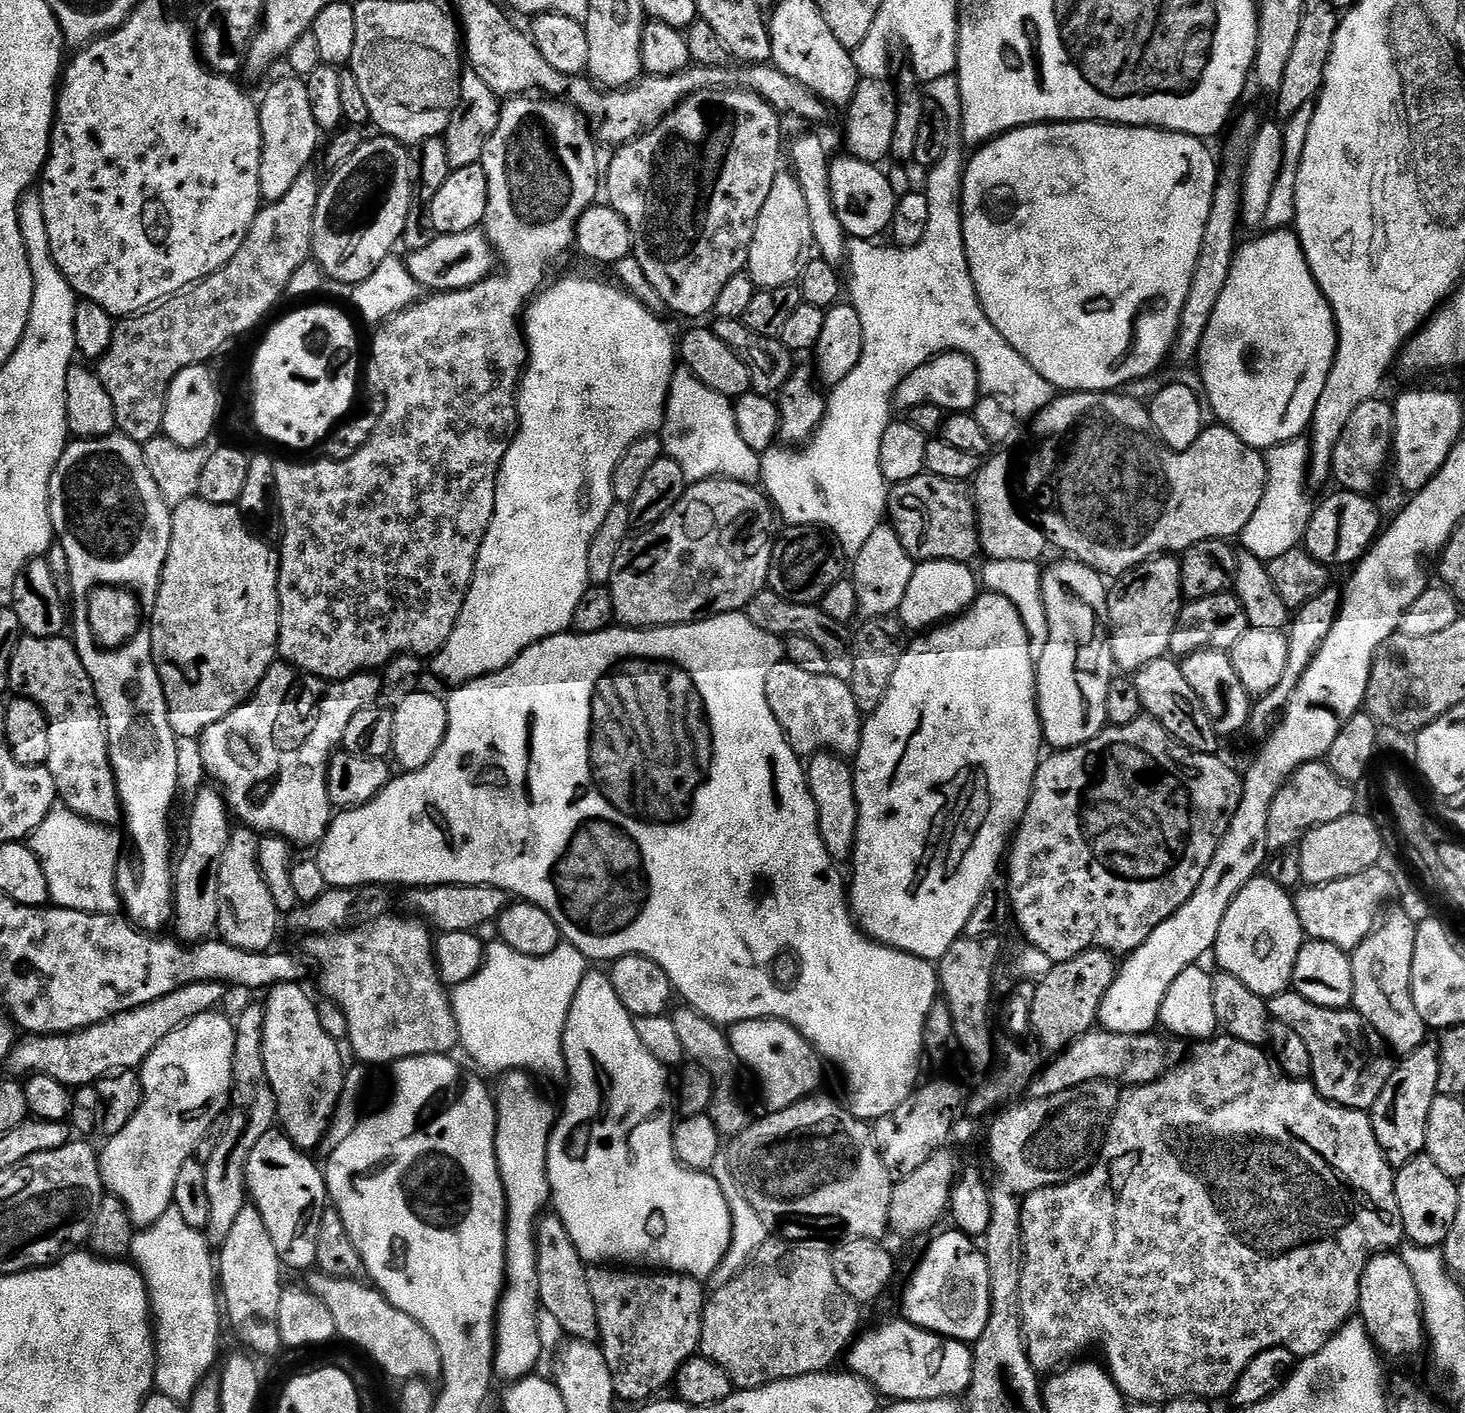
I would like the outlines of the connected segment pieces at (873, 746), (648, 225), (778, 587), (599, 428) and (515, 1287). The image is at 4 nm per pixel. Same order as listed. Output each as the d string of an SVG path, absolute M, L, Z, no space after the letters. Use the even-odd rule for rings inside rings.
M985 591L976 597L971 605L964 612L951 622L941 623L939 626L933 627L927 634L917 635L916 641L909 643L905 647L904 653L900 655L898 662L898 670L894 670L894 678L890 678L890 686L886 690L886 698L882 698L882 706L878 706L878 710L874 710L863 721L860 729L860 748L854 757L854 790L856 791L856 802L859 804L858 810L858 826L856 827L856 845L852 848L850 857L850 865L852 864L852 880L847 885L848 903L852 909L852 919L860 926L861 932L865 936L871 936L877 944L885 944L887 948L897 948L899 952L907 952L915 954L921 958L927 958L929 961L938 962L946 954L946 950L950 950L950 946L954 946L954 942L964 935L964 927L970 920L974 908L978 906L979 899L982 898L983 892L986 891L988 885L997 879L996 867L1001 867L1002 861L1005 859L1006 853L1010 848L1010 841L1013 839L1014 833L1020 826L1020 820L1026 814L1026 806L1030 802L1030 794L1034 786L1034 778L1036 771L1042 759L1042 751L1040 752L1040 744L1042 745L1042 729L1040 727L1040 709L1036 706L1036 666L1030 654L1030 644L1028 635L1026 634L1026 626L1022 626L1022 618L1018 614L1018 610L1014 610L1014 602L1010 602L1005 596L999 596L997 592Z
M735 87L713 88L711 90L696 92L687 96L672 112L648 131L627 144L619 145L611 153L612 161L606 181L607 203L611 205L626 222L632 239L631 255L636 258L642 275L648 279L650 287L656 291L656 296L672 312L680 316L704 316L711 313L718 302L718 294L730 278L745 271L748 266L748 251L754 238L754 226L758 222L758 214L762 214L762 206L766 206L766 198L774 186L774 178L781 172L780 164L780 120L781 113L771 107L758 93L737 90Z
M785 527L772 546L767 587L790 602L819 605L834 582L845 579L846 557L835 536L819 527Z
M560 280L556 285L545 287L543 291L539 293L527 305L526 311L522 317L522 335L528 345L528 363L522 373L522 379L520 387L518 389L518 427L516 429L516 436L512 439L512 445L510 450L506 450L506 458L502 462L500 467L500 473L496 479L496 509L492 515L492 521L490 526L486 530L484 535L484 541L480 547L480 553L476 559L476 569L472 575L472 585L470 590L466 594L466 602L462 606L462 614L458 614L458 622L454 626L454 630L450 634L450 638L445 642L444 649L436 653L435 656L431 657L430 672L433 676L437 676L448 686L463 686L470 683L471 680L477 680L483 676L490 676L494 672L501 672L506 665L514 663L515 660L520 657L520 653L524 652L530 646L534 646L538 641L545 640L551 636L558 636L567 633L572 627L572 619L574 618L574 610L578 607L578 602L582 602L582 594L590 586L588 582L588 555L590 554L590 542L594 542L594 534L598 534L598 526L602 526L602 521L606 518L606 514L610 514L610 510L613 506L612 499L612 475L614 470L618 466L618 462L622 458L622 454L626 454L626 450L634 442L638 442L638 438L643 436L651 436L659 433L664 427L664 411L668 409L668 391L670 390L670 382L672 381L673 373L678 368L678 348L674 343L674 336L668 333L668 328L643 304L640 300L635 300L628 292L623 292L620 288L615 288L612 284L603 284L600 280Z
M509 1072L503 1077L504 1080L500 1084L500 1093L495 1093L496 1102L496 1157L498 1158L498 1170L502 1178L502 1186L504 1187L504 1204L508 1208L508 1221L506 1222L506 1270L504 1271L504 1292L500 1295L500 1306L496 1309L496 1354L494 1357L494 1372L497 1377L500 1376L507 1382L515 1382L524 1376L531 1376L537 1371L536 1363L542 1359L540 1350L540 1339L538 1338L538 1305L540 1303L540 1291L538 1290L538 1262L536 1261L536 1225L540 1222L540 1217L545 1215L546 1209L549 1207L552 1191L550 1190L550 1182L548 1181L548 1137L552 1134L552 1128L556 1125L558 1119L557 1109L552 1109L552 1104L543 1096L542 1093L536 1092L537 1081L526 1072Z

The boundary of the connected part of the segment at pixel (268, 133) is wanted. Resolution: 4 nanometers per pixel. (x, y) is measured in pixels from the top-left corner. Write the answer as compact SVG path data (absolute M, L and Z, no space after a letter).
M287 74L281 80L276 80L268 88L264 101L259 101L260 125L262 126L262 166L258 170L258 182L260 183L261 201L273 204L278 198L290 191L290 186L298 179L298 174L309 171L312 159L317 159L318 149L321 147L322 133L318 122L314 122L314 113L310 111L310 94L308 85L303 79L295 75Z

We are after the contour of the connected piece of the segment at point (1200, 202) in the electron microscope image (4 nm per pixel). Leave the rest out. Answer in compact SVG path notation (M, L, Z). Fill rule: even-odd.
M1070 120L1067 122L1049 122L1047 124L1029 124L1022 128L1015 128L1013 132L1004 132L995 140L990 140L986 144L981 144L975 149L976 152L967 161L964 170L964 194L962 197L962 219L964 222L964 249L966 258L970 266L972 281L976 287L976 293L980 299L982 310L986 318L1010 342L1010 346L1046 382L1050 382L1053 388L1070 392L1111 392L1123 389L1123 384L1128 384L1131 380L1140 380L1143 376L1148 376L1160 363L1169 359L1172 346L1176 343L1176 331L1182 318L1182 306L1186 306L1186 294L1190 294L1190 282L1194 278L1194 266L1198 266L1198 250L1202 250L1202 234L1206 234L1206 222L1210 219L1210 202L1214 202L1216 193L1216 181L1218 179L1218 163L1212 157L1212 152L1207 148L1205 141L1198 136L1188 136L1184 132L1166 132L1163 128L1138 128L1127 124L1110 124L1098 120Z

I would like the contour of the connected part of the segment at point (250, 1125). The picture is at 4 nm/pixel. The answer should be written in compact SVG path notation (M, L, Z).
M263 1003L248 1004L240 1012L240 1017L235 1017L236 1026L236 1080L248 1087L248 1121L244 1124L244 1129L240 1132L240 1137L236 1140L236 1145L232 1148L232 1153L225 1160L216 1160L213 1164L207 1165L206 1190L210 1194L210 1206L212 1216L208 1219L208 1228L223 1234L228 1231L228 1226L232 1222L232 1217L240 1211L242 1201L240 1195L245 1195L248 1183L246 1182L246 1162L250 1158L250 1150L262 1138L262 1134L273 1131L277 1123L276 1096L272 1085L268 1083L264 1075L264 1023L266 1014Z

